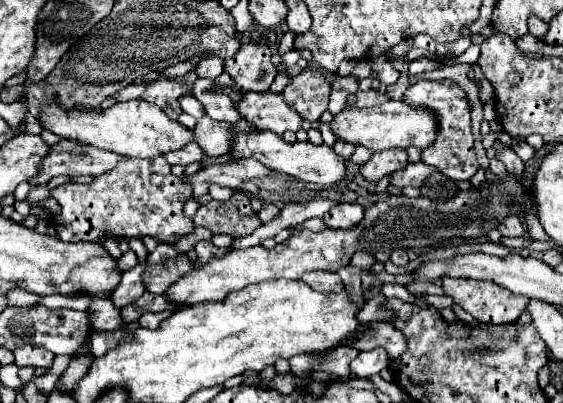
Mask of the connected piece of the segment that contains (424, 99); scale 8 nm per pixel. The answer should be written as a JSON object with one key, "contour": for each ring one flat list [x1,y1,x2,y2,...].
{"contour":[[418,81,406,91,404,101,412,105,432,107,438,113,440,133,434,145,422,151,422,161,432,167,438,167,446,177,454,181,470,179,478,169,478,161,474,155,474,137,470,133,470,103,464,90,452,81]]}

